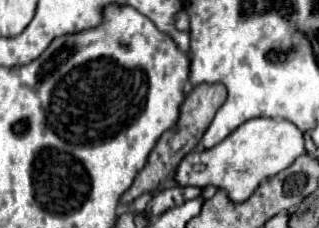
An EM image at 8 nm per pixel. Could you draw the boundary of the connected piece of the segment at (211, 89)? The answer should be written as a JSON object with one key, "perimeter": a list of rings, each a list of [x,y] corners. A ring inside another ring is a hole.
{"perimeter":[[[199,84],[199,86],[195,86],[195,88],[187,94],[187,98],[185,98],[185,102],[183,102],[179,122],[175,124],[175,128],[163,132],[163,136],[157,140],[155,148],[151,150],[145,168],[137,174],[137,178],[135,178],[135,182],[133,182],[133,186],[131,186],[131,192],[127,190],[127,192],[121,196],[119,202],[121,202],[121,204],[131,204],[135,198],[139,198],[139,196],[143,196],[143,194],[147,194],[147,192],[153,192],[153,190],[159,186],[159,182],[165,180],[165,178],[179,166],[179,162],[181,162],[189,152],[193,152],[193,150],[197,148],[197,144],[199,144],[205,128],[209,126],[209,122],[213,120],[215,112],[223,106],[225,100],[227,100],[227,88],[225,88],[223,84]]]}

